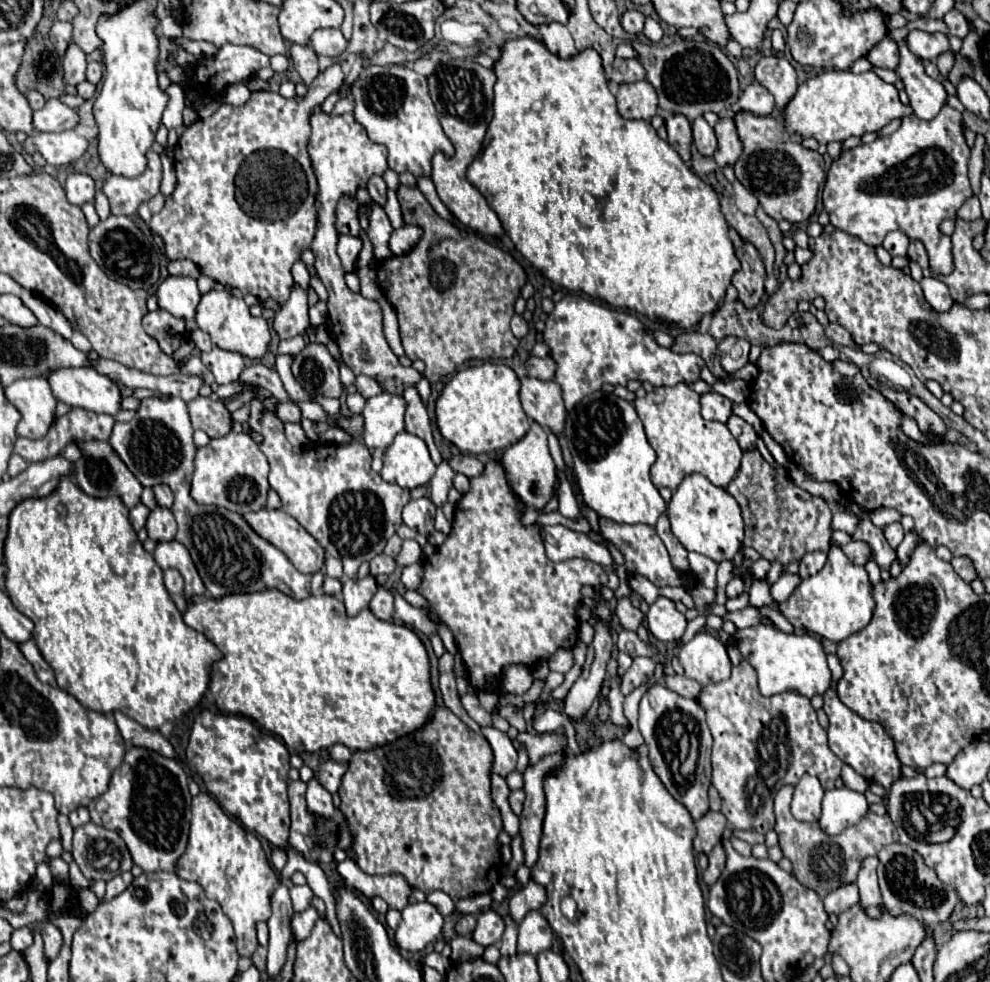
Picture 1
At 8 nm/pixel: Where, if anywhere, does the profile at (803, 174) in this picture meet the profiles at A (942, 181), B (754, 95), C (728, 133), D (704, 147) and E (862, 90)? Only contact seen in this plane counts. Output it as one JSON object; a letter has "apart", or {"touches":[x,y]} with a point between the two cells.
{"A":{"touches":[822,187]},"B":{"touches":[755,113]},"C":{"touches":[740,141]},"D":"apart","E":{"touches":[786,128]}}

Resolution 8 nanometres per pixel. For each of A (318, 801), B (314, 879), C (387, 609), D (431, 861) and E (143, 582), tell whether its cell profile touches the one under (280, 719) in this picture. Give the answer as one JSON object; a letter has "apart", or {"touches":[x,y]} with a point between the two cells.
{"A":"apart","B":{"touches":[258,726]},"C":{"touches":[378,617]},"D":{"touches":[399,737]},"E":{"touches":[211,642]}}

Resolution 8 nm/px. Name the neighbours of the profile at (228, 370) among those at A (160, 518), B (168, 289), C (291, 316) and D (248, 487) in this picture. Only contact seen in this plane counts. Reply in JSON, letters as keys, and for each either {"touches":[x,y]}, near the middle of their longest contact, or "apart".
{"A":"apart","B":"apart","C":"apart","D":"apart"}

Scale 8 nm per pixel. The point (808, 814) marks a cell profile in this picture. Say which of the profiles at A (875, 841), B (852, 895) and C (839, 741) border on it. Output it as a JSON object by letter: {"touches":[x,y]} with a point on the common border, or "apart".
{"A":{"touches":[792,813]},"B":"apart","C":"apart"}

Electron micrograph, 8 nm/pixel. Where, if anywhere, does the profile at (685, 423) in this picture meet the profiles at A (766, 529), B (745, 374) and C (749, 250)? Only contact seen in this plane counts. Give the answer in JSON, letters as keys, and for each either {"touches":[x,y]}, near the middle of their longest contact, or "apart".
{"A":{"touches":[738,469]},"B":"apart","C":"apart"}

